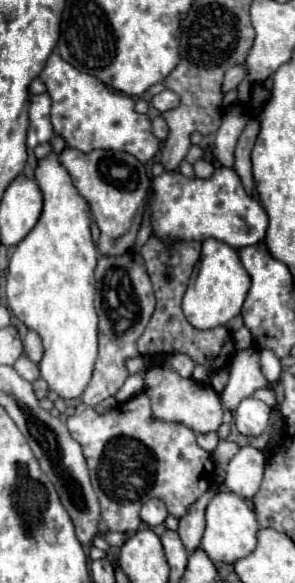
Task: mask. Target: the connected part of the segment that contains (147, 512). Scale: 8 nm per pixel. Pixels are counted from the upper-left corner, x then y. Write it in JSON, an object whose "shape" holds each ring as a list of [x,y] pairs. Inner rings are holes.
{"shape":[[[148,499],[144,505],[142,505],[142,511],[140,511],[140,517],[146,525],[154,527],[154,525],[162,525],[164,519],[166,519],[168,511],[166,511],[166,505],[162,499]]]}

